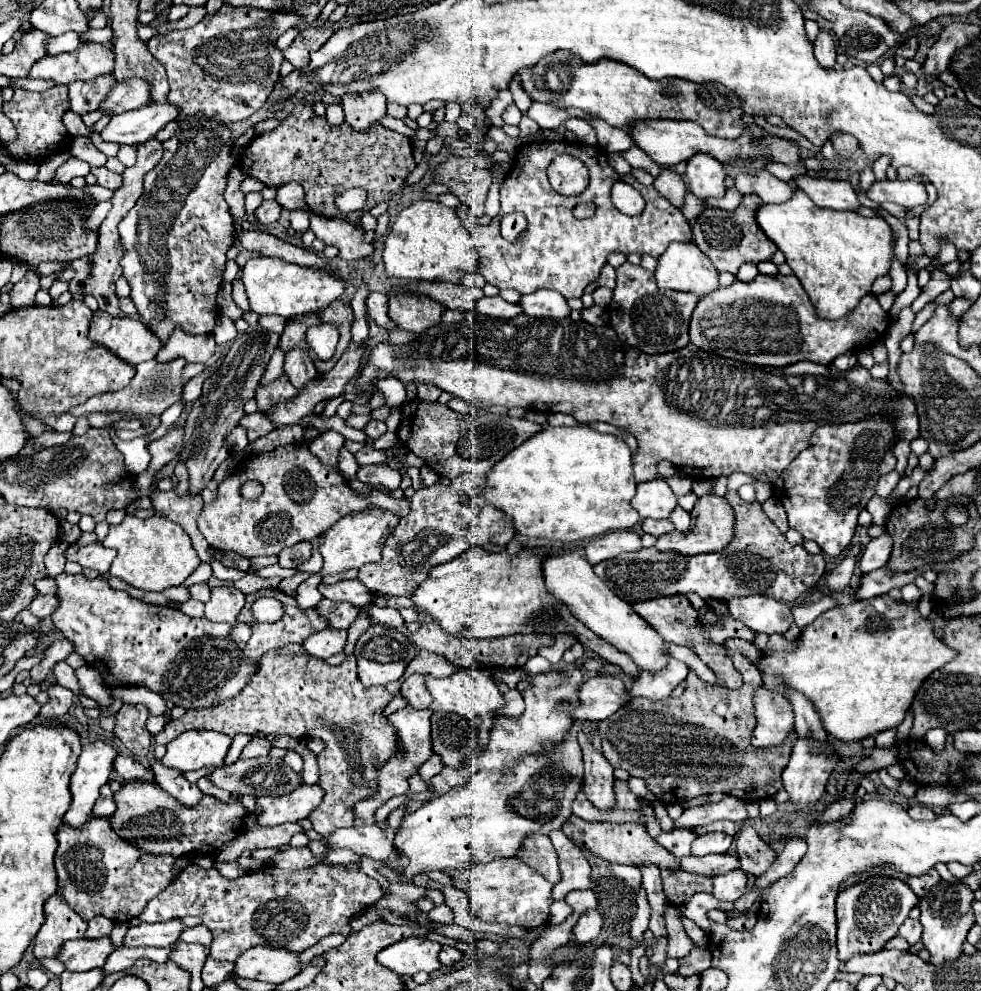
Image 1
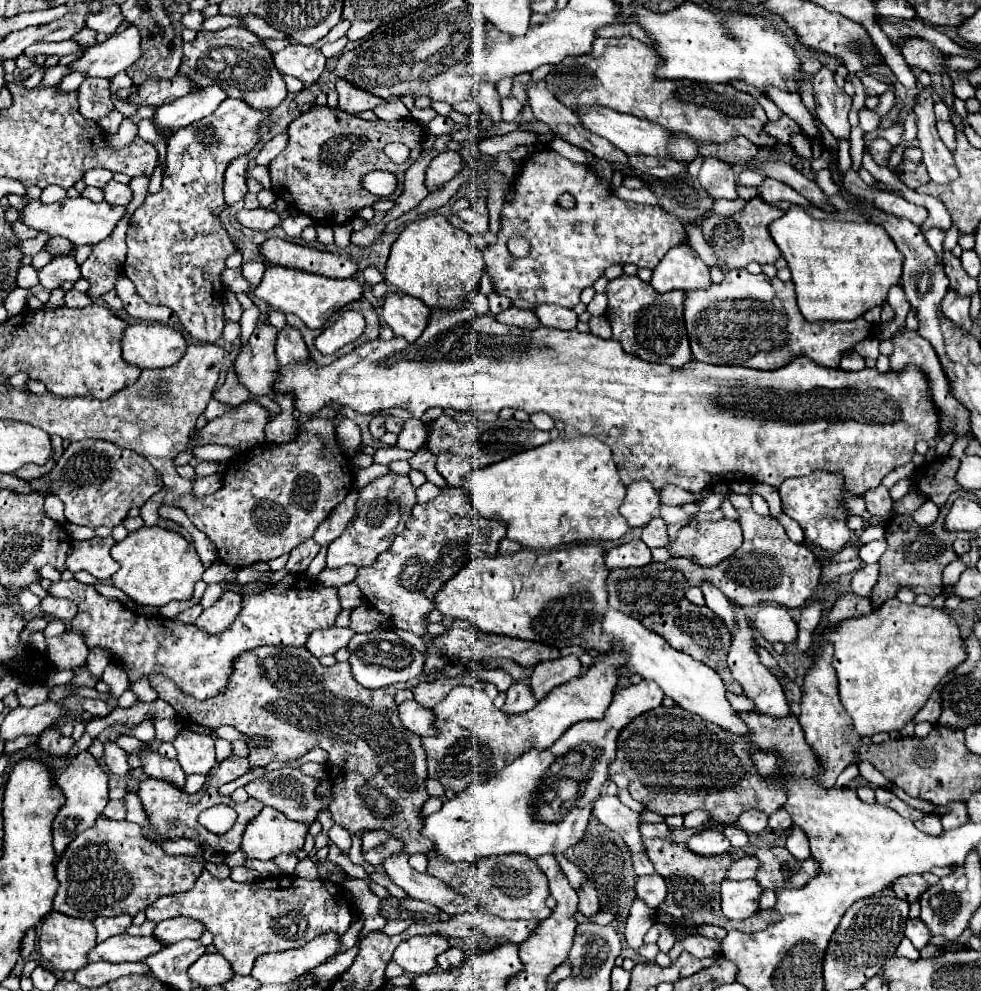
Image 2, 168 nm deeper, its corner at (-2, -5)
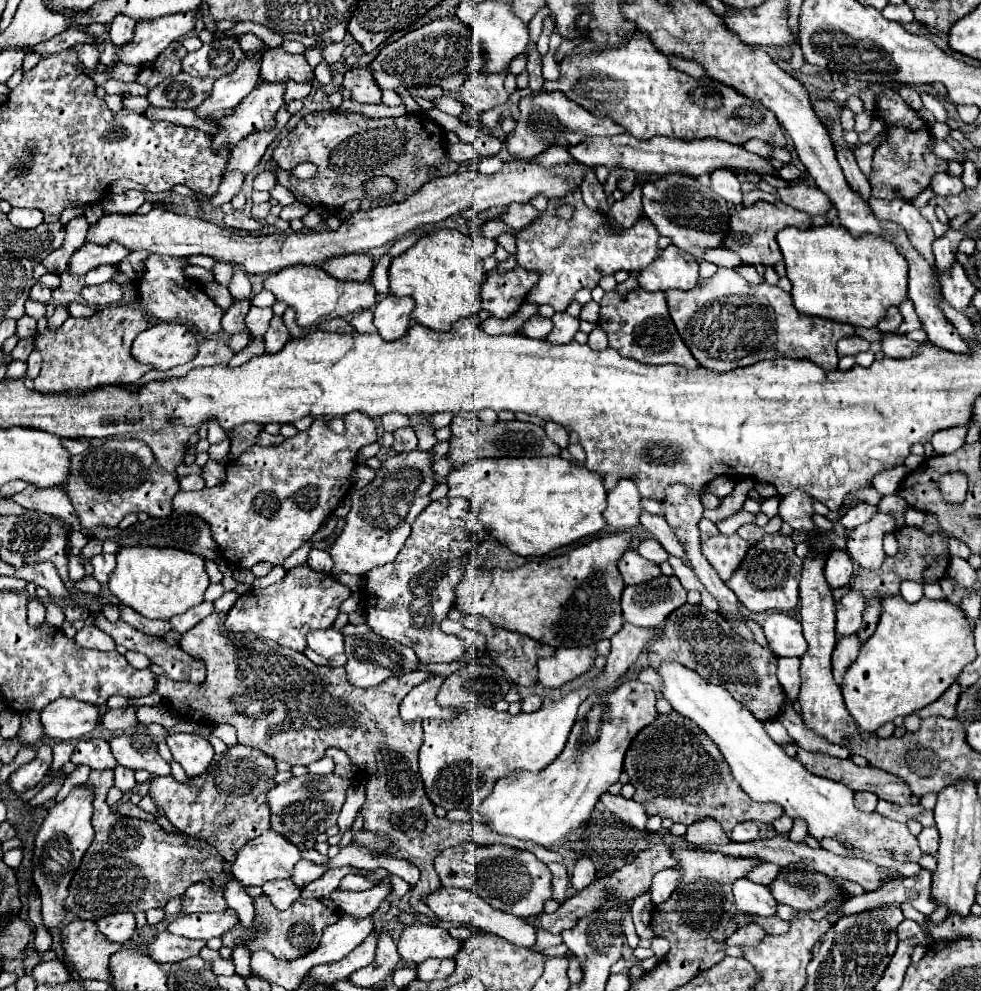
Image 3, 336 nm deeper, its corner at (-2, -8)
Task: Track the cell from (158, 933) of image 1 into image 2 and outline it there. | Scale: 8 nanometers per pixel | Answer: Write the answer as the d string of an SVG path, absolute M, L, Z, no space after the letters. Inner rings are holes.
M168 919L168 921L160 921L152 935L164 945L172 945L182 939L198 939L202 931L204 925L196 923L194 919Z

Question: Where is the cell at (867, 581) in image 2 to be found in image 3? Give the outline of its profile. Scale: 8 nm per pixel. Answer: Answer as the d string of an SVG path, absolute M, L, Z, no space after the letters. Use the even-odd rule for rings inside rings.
M850 590L840 602L836 602L836 638L852 636L862 624L864 596Z

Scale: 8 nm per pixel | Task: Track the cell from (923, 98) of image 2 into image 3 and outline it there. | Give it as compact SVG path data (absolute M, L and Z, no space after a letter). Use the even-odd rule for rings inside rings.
M946 172L934 174L930 186L932 186L934 194L938 194L938 196L956 196L956 194L962 194L962 190L964 190L962 180L954 178L954 176L948 176Z

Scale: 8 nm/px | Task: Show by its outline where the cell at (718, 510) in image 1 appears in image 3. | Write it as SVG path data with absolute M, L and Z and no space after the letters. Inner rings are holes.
M716 534L702 542L702 550L708 562L712 562L712 568L720 574L720 578L728 582L734 570L744 560L746 552L750 550L750 544L742 540L738 534L730 534L730 536Z

